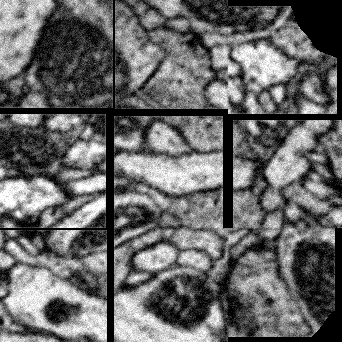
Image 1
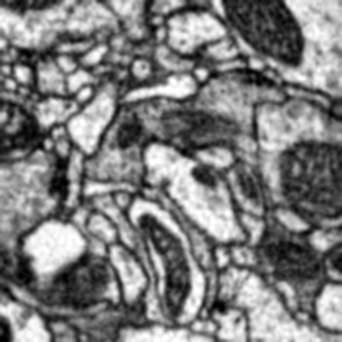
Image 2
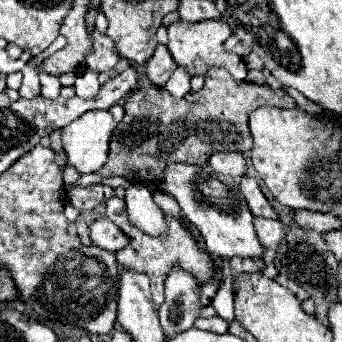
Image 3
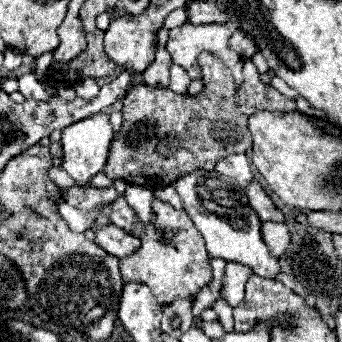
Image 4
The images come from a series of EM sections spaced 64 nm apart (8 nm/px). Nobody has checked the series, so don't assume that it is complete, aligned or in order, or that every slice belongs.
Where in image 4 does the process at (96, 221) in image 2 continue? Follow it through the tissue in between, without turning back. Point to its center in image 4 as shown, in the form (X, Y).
(119, 243)

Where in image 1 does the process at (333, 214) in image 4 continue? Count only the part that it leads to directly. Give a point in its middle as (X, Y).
(65, 121)

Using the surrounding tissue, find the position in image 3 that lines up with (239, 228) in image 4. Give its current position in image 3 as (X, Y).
(239, 228)

